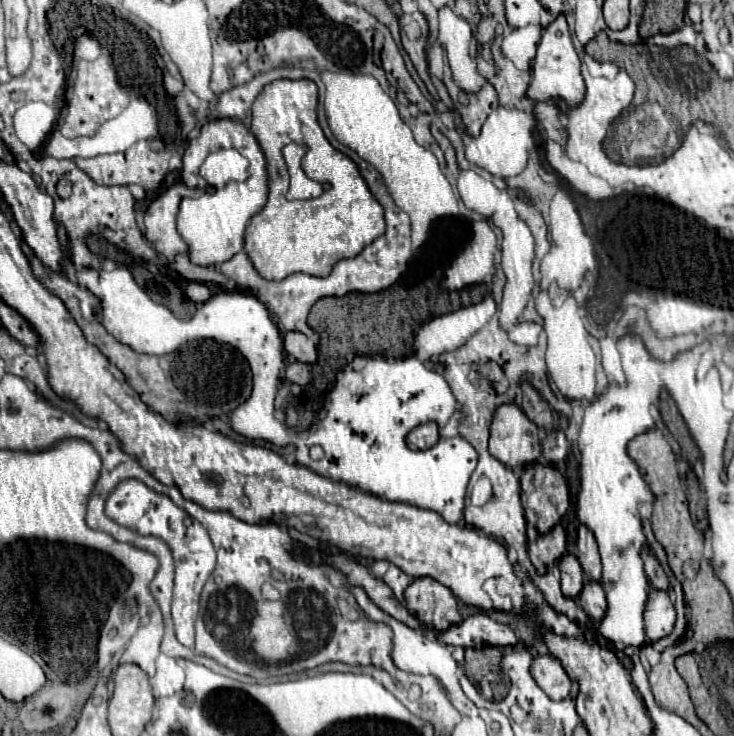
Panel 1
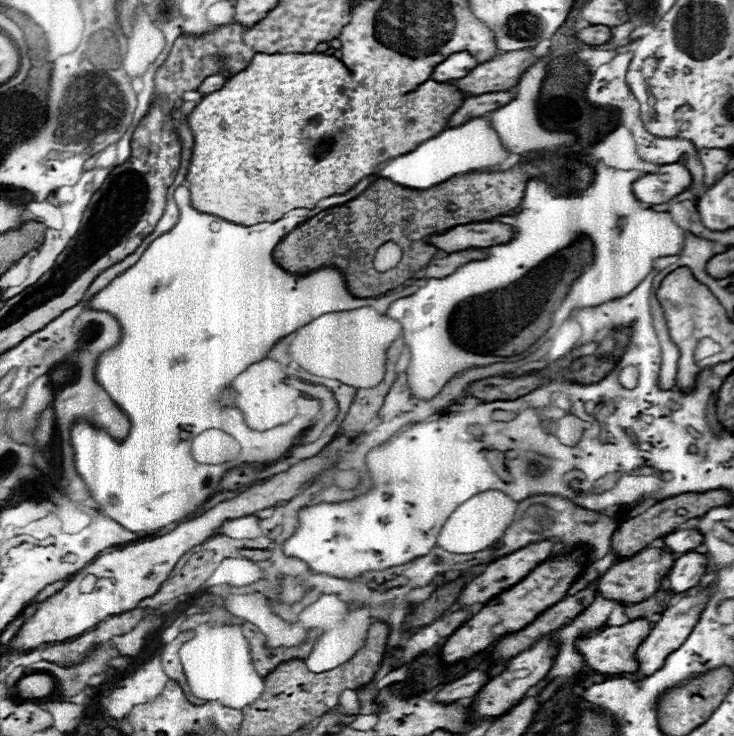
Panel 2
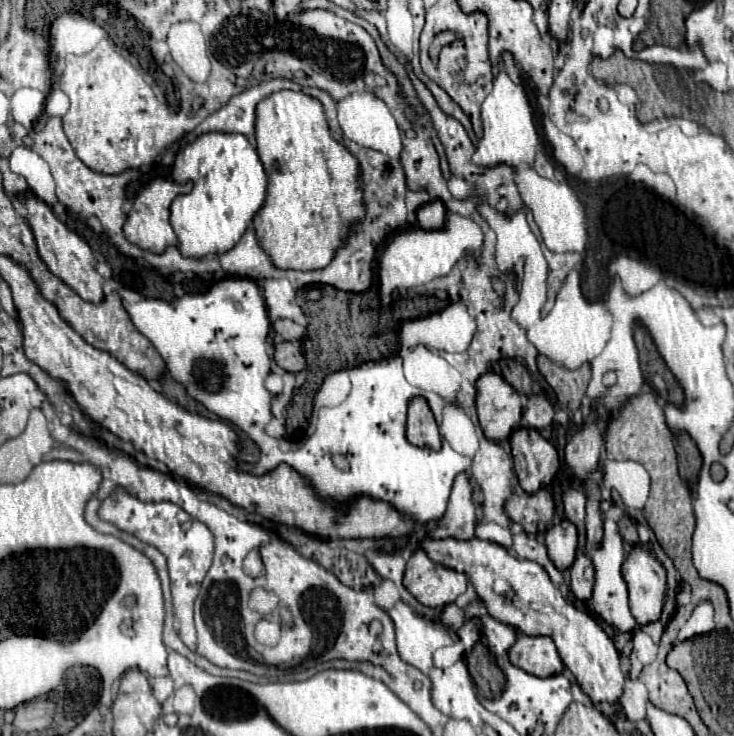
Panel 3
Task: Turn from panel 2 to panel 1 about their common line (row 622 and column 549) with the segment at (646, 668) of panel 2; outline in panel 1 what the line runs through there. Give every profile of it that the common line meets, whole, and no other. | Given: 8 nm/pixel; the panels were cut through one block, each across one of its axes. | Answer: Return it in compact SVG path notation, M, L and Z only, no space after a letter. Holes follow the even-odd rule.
M534 656L532 658L532 666L530 666L530 674L534 676L536 684L552 698L552 700L562 700L570 694L570 686L572 680L568 678L568 674L564 672L562 664L558 658L554 656Z

